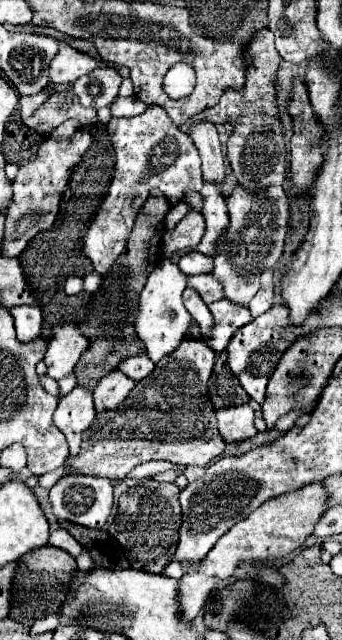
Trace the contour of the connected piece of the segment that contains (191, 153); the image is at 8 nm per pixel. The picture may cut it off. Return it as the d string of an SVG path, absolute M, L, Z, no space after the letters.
M152 105L146 113L130 119L110 119L106 131L116 157L114 175L82 243L84 255L92 261L94 271L100 275L106 275L118 255L126 249L134 219L154 189L166 197L170 207L180 203L188 191L202 189L198 151L194 151L190 137L170 121L162 107Z

